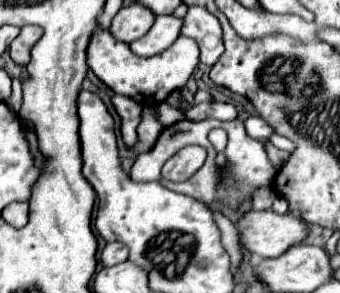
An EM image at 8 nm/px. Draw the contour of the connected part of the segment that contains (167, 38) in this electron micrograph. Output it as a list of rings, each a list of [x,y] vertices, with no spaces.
[[[156,16],[156,22],[150,28],[150,32],[144,38],[132,42],[130,50],[136,56],[156,56],[162,50],[166,50],[180,36],[180,26],[182,26],[180,18]]]

